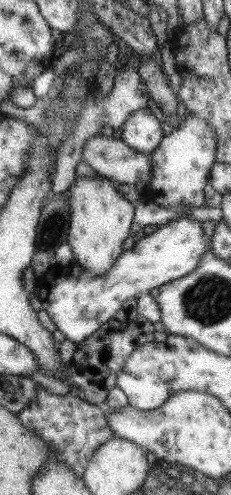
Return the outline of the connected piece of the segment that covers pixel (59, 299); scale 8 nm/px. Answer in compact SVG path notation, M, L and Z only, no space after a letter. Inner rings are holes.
M177 217L167 224L157 226L151 234L136 240L130 249L124 250L115 259L110 269L107 269L102 276L92 275L75 263L66 267L51 264L48 270L37 278L35 295L41 303L41 310L48 314L51 322L64 338L71 342L81 342L87 336L91 336L104 322L107 322L107 319L110 319L128 298L137 298L163 284L177 281L186 274L198 271L199 262L207 249L209 249L209 244L203 242L200 222L189 217Z

